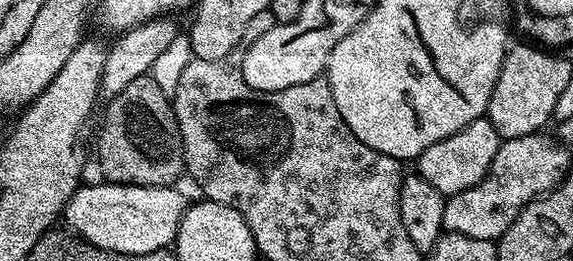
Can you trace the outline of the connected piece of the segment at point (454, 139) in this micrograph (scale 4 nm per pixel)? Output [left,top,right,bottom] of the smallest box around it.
[415,116,502,195]

